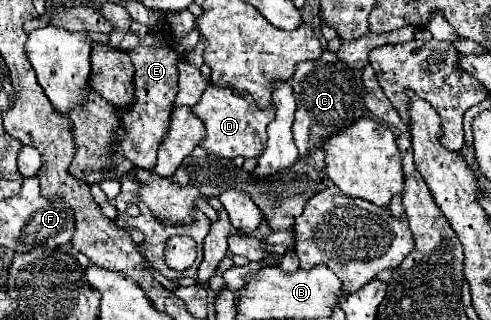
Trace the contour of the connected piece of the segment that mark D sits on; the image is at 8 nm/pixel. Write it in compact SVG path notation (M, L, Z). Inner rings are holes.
M210 84L204 90L200 102L192 110L206 124L206 138L200 142L200 146L208 154L216 154L220 158L258 158L266 148L266 128L274 120L276 112L274 106L258 108L252 98L238 96L230 88L220 88L216 84Z

